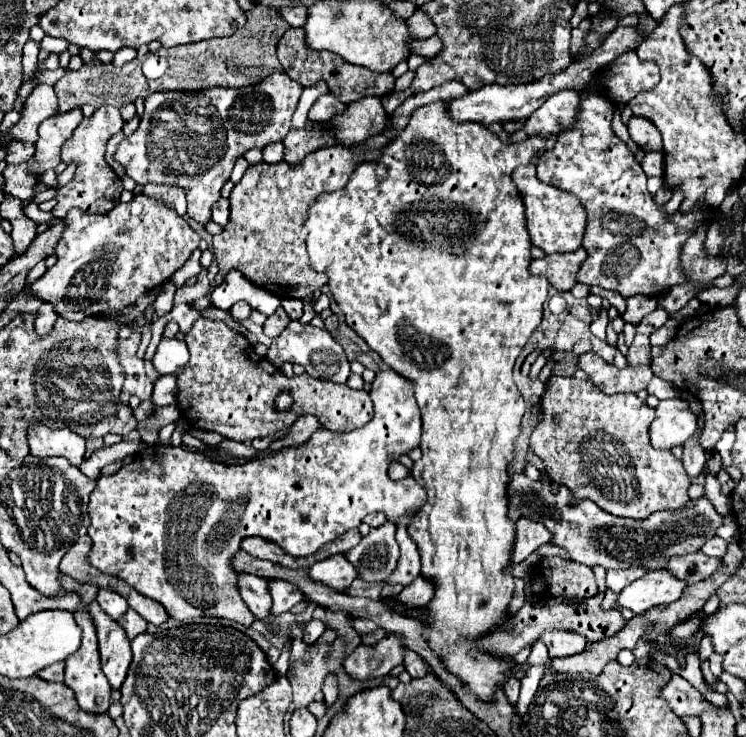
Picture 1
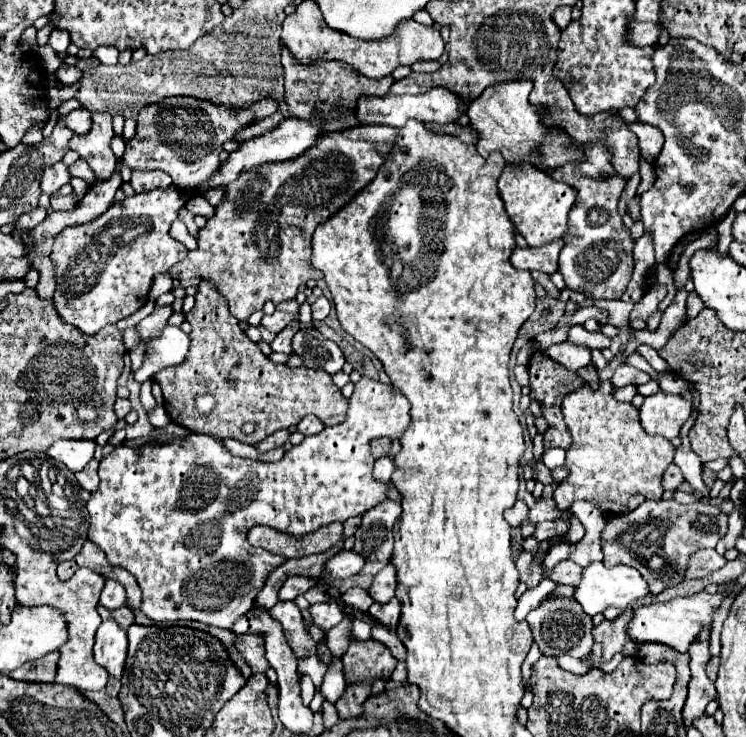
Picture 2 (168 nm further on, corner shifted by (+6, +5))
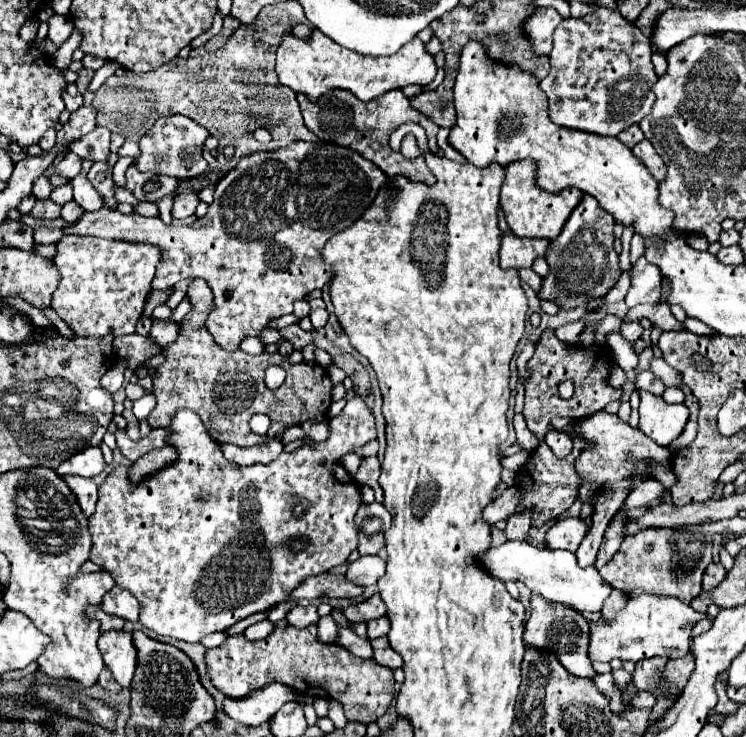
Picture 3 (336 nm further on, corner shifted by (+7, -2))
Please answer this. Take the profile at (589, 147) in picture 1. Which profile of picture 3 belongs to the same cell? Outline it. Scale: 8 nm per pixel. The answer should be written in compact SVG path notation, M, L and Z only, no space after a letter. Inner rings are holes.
M584 194L578 208L564 224L560 236L554 238L550 242L550 250L546 250L546 262L550 266L550 272L542 280L542 290L538 292L538 298L554 302L564 310L570 310L586 306L596 296L606 294L620 278L620 266L618 266L618 254L614 252L612 230L614 230L614 218L610 218L610 214L606 214L594 202L594 198Z

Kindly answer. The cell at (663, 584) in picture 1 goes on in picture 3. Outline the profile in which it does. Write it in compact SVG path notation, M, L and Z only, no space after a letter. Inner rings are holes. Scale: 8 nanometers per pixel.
M504 542L498 548L486 550L486 554L478 554L478 562L482 562L484 570L490 570L494 578L508 580L520 580L530 590L540 592L544 598L552 602L560 602L564 606L576 606L584 612L600 612L604 598L608 598L612 586L602 580L598 570L594 566L580 568L576 562L576 556L568 550L548 550L538 548L528 542Z

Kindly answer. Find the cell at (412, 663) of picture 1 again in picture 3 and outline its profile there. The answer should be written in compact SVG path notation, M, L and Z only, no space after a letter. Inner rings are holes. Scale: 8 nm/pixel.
M386 638L372 640L372 648L374 648L374 660L380 666L390 666L392 670L394 668L402 668L402 656L390 648Z

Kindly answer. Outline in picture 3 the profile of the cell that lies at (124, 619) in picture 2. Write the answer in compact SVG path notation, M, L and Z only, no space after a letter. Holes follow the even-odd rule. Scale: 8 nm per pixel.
M104 610L96 612L96 620L100 622L100 632L108 632L108 630L122 630L124 620L118 616L110 616Z

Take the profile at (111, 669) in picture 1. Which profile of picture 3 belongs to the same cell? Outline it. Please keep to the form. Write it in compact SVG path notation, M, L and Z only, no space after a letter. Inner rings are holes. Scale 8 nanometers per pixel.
M124 630L104 632L98 640L98 648L102 652L104 664L112 670L116 682L122 688L128 688L134 678L136 664L138 664L136 648L132 642L132 632L124 632Z

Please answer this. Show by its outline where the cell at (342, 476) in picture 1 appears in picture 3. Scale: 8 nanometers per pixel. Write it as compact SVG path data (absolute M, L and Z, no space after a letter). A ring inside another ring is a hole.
M356 396L352 400L348 400L348 404L344 406L342 414L332 418L332 428L330 428L330 436L326 442L322 444L304 444L302 448L296 448L294 452L282 452L278 456L278 460L270 462L270 464L252 464L252 466L238 466L234 462L228 462L218 444L210 438L210 434L206 432L202 420L198 414L194 414L192 410L178 410L178 414L172 418L170 426L170 436L168 442L172 442L172 446L178 450L178 460L172 466L166 466L164 470L156 472L154 476L146 478L144 482L140 482L138 486L134 486L128 480L128 470L130 466L116 466L114 472L106 478L106 482L98 488L98 504L96 504L96 512L90 518L90 534L92 534L92 552L90 552L90 560L98 566L102 566L118 586L130 590L136 600L140 602L142 610L140 610L140 624L146 626L148 630L154 630L160 636L170 636L174 640L184 640L184 642L200 642L200 638L212 634L212 632L222 632L226 628L230 628L232 624L236 624L238 620L244 620L250 614L256 612L266 612L270 608L274 608L280 602L288 602L290 600L290 590L298 588L308 576L314 574L322 574L328 572L330 568L342 566L350 552L356 550L356 524L354 524L354 514L358 510L358 506L362 504L360 500L360 488L356 484L356 480L342 468L340 460L344 454L352 452L358 446L364 446L366 442L376 438L376 426L374 426L374 414L368 410L366 402ZM292 542L306 542L304 550L294 550Z

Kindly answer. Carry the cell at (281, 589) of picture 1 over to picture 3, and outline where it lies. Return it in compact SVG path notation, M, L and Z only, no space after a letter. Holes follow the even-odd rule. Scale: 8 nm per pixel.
M318 574L318 576L310 576L306 578L294 592L292 598L300 600L314 600L314 598L356 598L364 592L362 586L356 586L354 582L350 582L346 576L342 574Z

